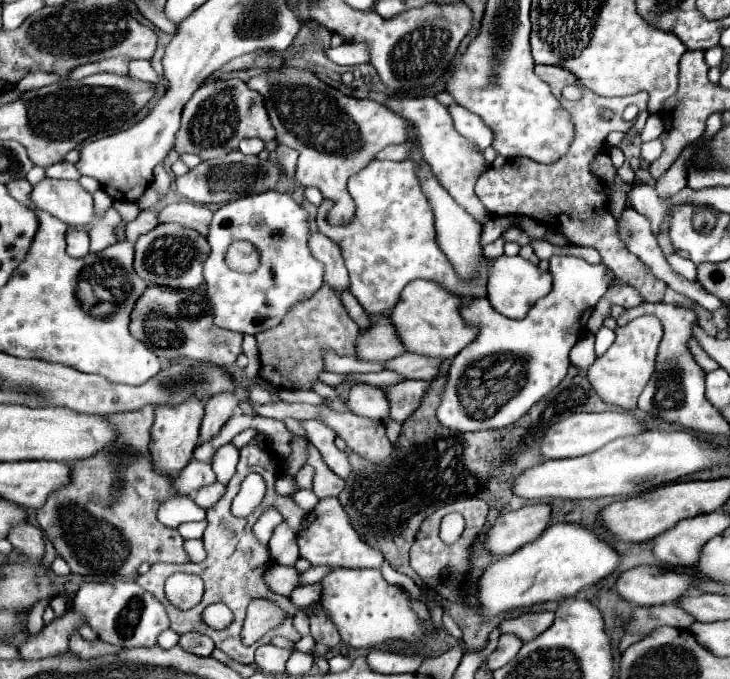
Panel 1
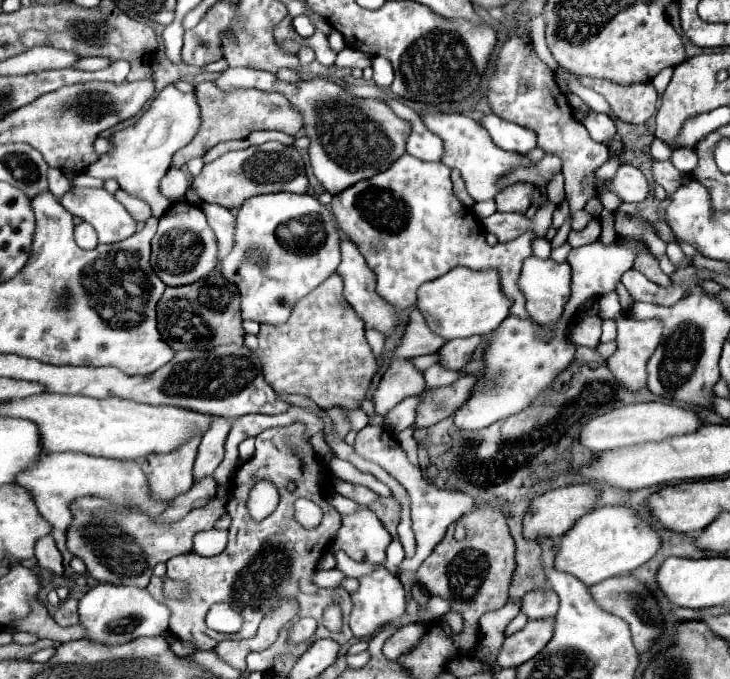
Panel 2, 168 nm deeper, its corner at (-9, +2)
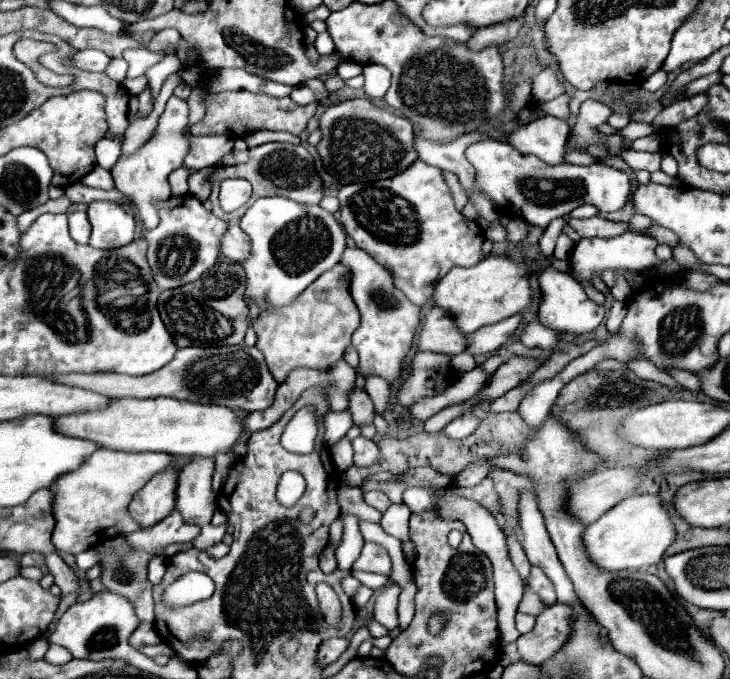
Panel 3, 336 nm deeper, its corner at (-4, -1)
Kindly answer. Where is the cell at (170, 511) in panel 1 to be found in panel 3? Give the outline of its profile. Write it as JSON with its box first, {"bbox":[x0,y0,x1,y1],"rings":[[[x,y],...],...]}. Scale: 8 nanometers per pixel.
{"bbox":[52,449,190,553],"rings":[[[112,449],[96,451],[76,473],[68,473],[60,477],[60,481],[52,483],[54,493],[54,517],[56,527],[52,533],[52,543],[56,551],[62,553],[80,553],[88,547],[96,545],[100,533],[106,529],[114,529],[116,533],[128,535],[140,529],[128,515],[128,503],[132,501],[134,493],[142,489],[152,475],[162,473],[166,469],[182,469],[190,463],[188,457],[168,455],[168,453],[124,453]]]}

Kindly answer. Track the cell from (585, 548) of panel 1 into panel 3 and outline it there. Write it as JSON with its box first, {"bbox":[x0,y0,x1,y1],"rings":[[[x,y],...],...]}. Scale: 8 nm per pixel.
{"bbox":[584,495,676,571],"rings":[[[630,495],[584,531],[588,555],[596,565],[608,571],[646,571],[664,557],[664,551],[674,543],[674,539],[676,529],[670,511],[662,505],[658,495]]]}

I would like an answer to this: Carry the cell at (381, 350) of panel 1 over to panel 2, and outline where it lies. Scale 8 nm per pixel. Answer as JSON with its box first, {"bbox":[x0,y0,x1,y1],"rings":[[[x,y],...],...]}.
{"bbox":[393,308,445,358],"rings":[[[413,308],[401,344],[393,350],[393,358],[415,358],[423,354],[435,354],[443,344],[445,340],[433,336],[421,312]]]}

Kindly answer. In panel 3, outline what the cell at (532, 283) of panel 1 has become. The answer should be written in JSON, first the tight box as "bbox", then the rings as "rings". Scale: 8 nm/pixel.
{"bbox":[538,267,606,335],"rings":[[[548,267],[540,275],[540,287],[542,287],[542,303],[538,309],[538,317],[540,317],[540,323],[544,323],[546,327],[560,333],[584,335],[594,331],[604,321],[604,313],[606,313],[604,307],[588,299],[588,295],[584,293],[584,287],[574,277],[564,275],[554,267]]]}

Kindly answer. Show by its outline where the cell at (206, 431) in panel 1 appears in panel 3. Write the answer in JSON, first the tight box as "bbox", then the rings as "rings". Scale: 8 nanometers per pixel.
{"bbox":[176,457,216,527],"rings":[[[196,457],[188,469],[178,473],[176,509],[186,525],[204,527],[216,511],[216,497],[212,491],[214,459]]]}

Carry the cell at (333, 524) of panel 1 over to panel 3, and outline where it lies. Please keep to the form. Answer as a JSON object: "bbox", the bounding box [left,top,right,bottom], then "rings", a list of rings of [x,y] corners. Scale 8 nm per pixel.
{"bbox":[354,543,392,575],"rings":[[[364,543],[364,549],[354,563],[356,571],[370,571],[370,573],[380,573],[380,575],[390,575],[392,573],[392,561],[388,553],[376,545],[376,543]]]}

